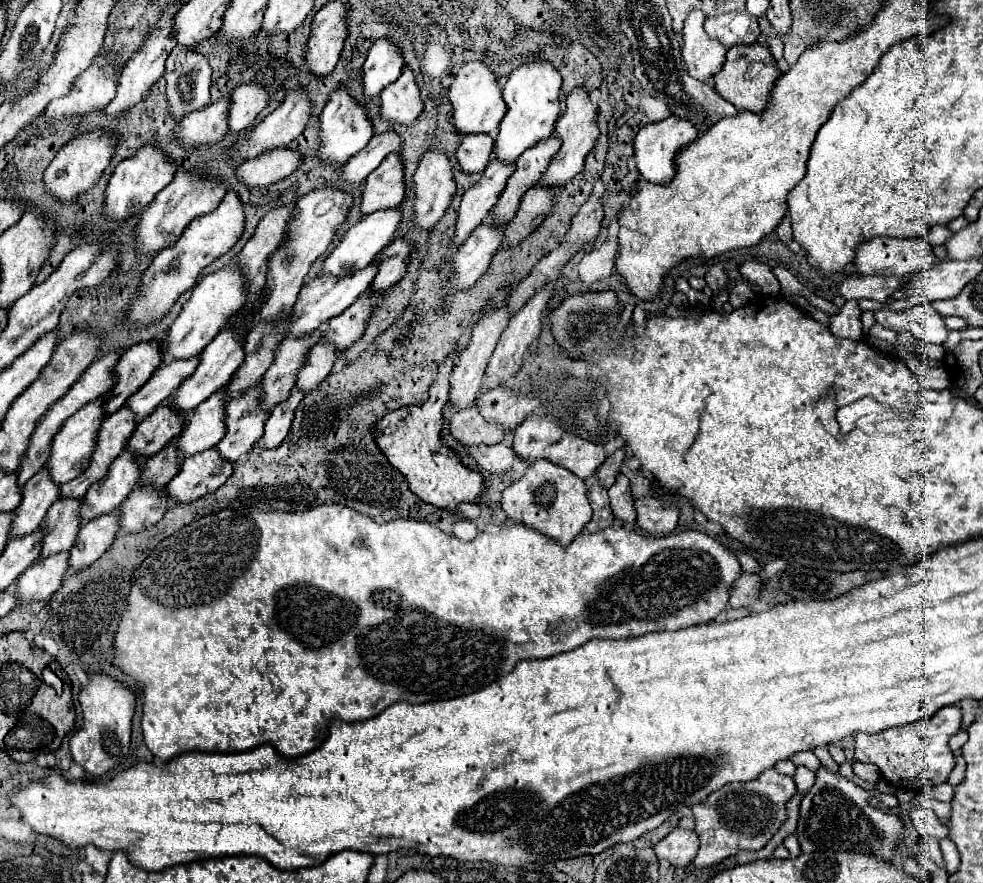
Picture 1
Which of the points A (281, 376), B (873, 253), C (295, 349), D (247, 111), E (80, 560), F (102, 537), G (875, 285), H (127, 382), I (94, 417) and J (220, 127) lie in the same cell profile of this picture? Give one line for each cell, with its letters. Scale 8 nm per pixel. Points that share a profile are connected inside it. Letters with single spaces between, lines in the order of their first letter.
A C
B
D
E F
G
H
I
J

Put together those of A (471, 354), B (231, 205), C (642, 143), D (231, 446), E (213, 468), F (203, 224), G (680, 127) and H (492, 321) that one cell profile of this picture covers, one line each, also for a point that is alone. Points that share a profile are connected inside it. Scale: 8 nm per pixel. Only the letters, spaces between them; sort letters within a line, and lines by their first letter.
A H
B F
C G
D
E

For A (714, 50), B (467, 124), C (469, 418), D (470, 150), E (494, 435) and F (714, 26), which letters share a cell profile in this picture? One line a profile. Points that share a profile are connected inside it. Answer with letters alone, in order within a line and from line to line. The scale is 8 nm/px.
A
B
C E
D
F

